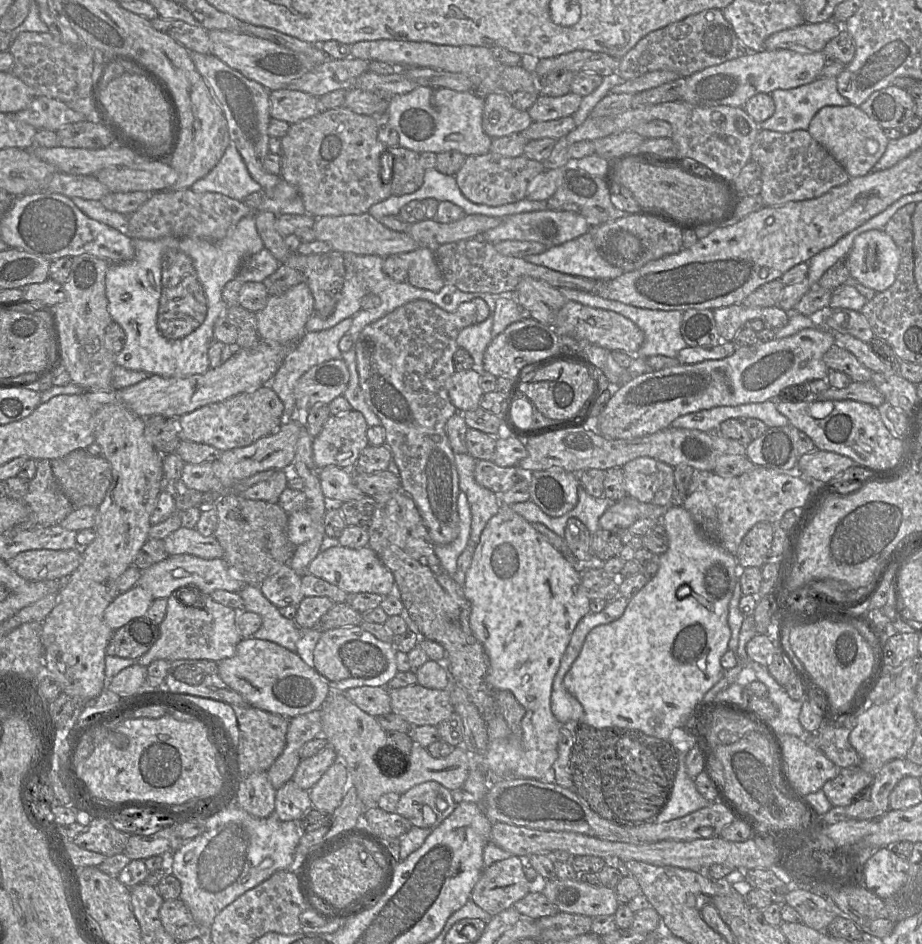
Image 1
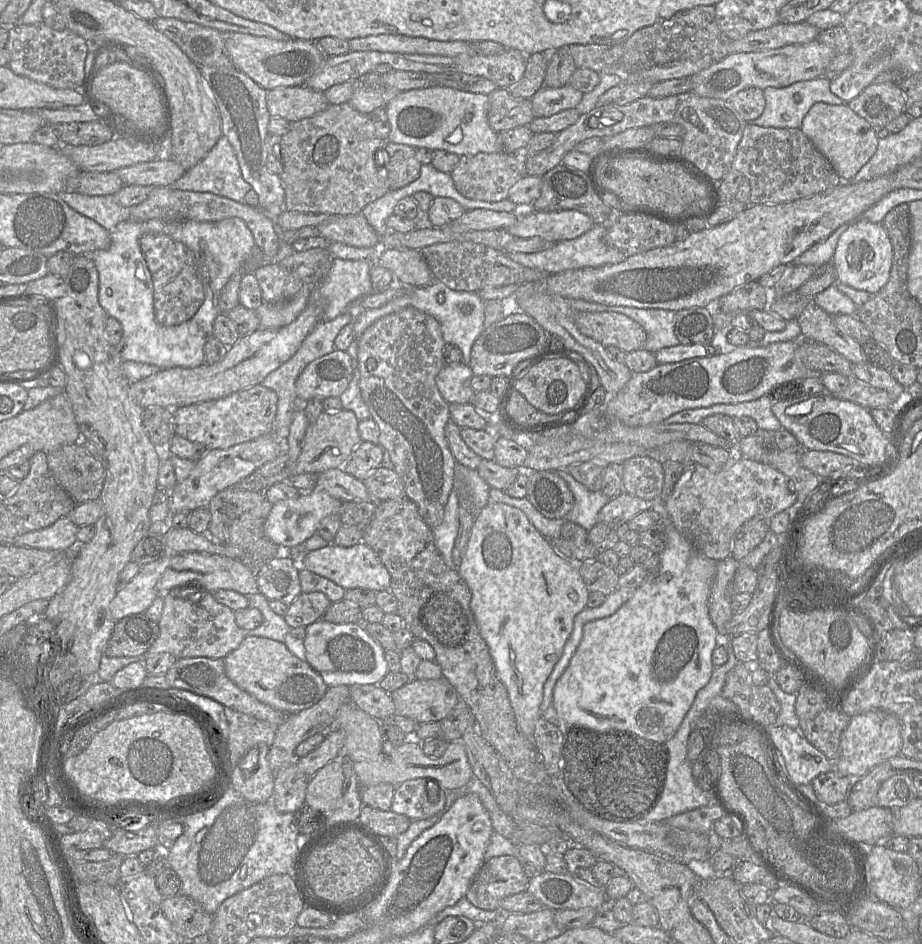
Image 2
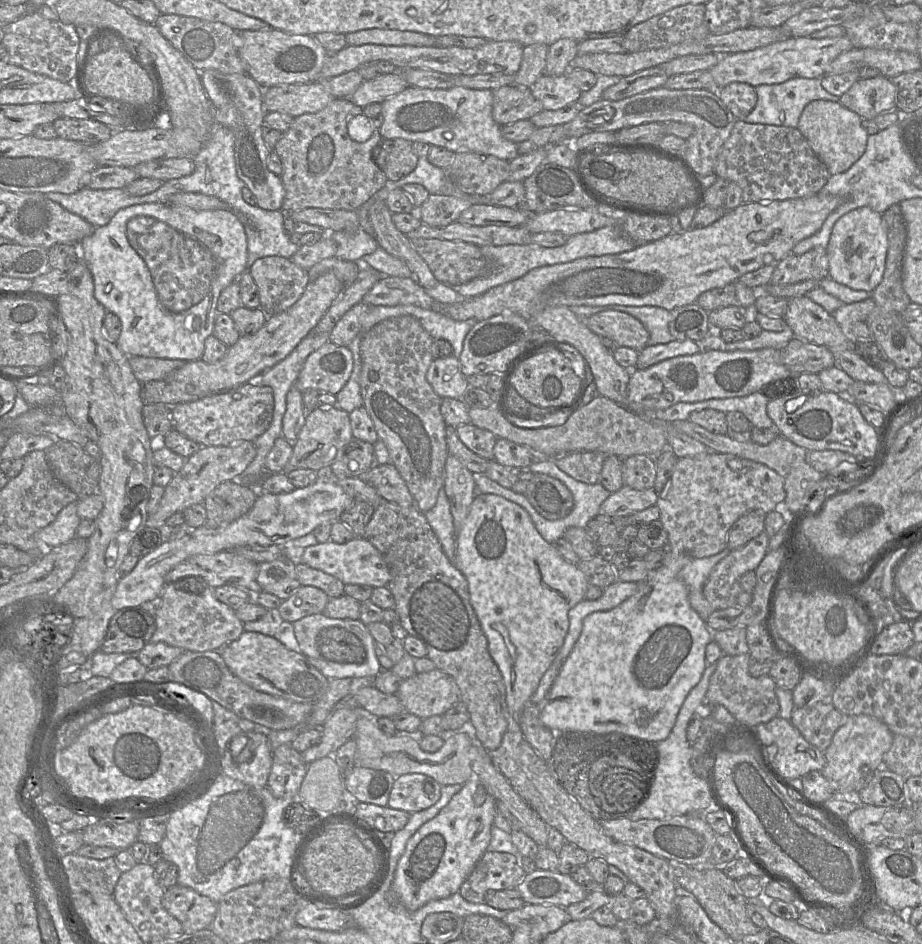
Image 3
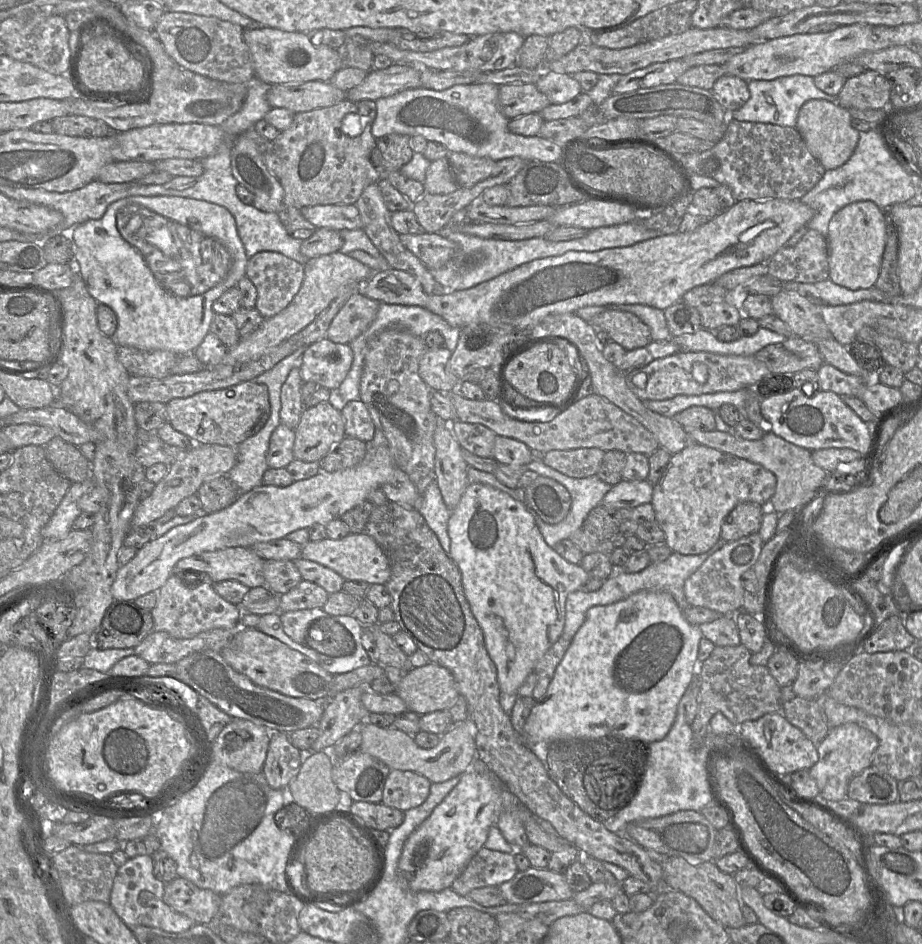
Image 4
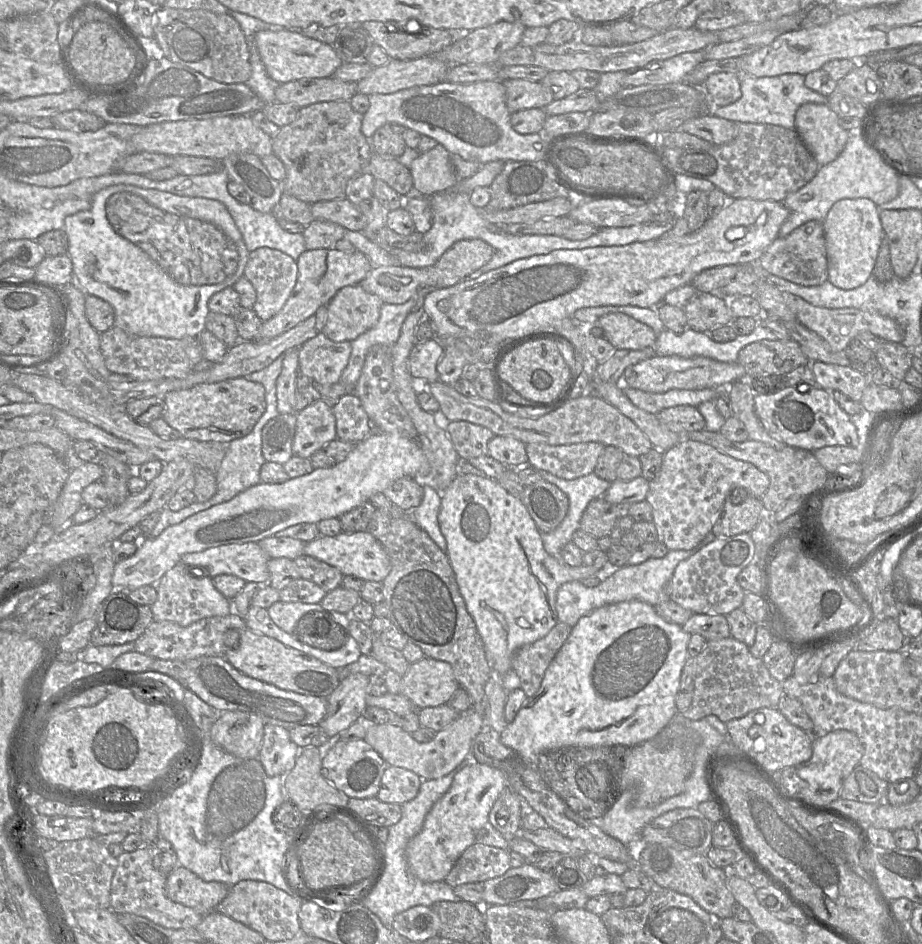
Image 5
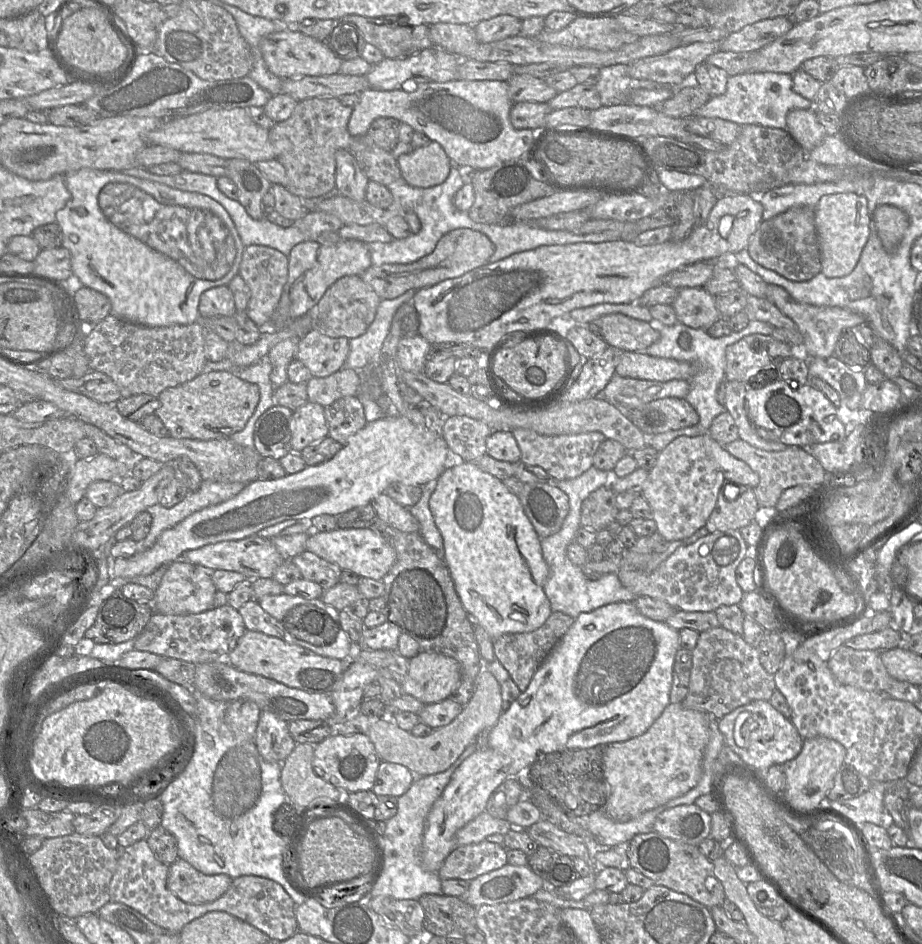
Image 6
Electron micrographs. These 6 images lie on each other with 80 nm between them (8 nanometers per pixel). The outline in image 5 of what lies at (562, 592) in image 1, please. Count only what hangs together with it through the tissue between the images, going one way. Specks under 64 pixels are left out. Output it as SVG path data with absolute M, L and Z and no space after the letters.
M458 474L441 494L438 515L440 530L447 542L447 556L456 576L459 591L483 641L492 672L497 678L512 670L515 653L525 645L545 637L557 624L556 594L561 585L592 576L606 578L607 569L566 565L549 555L541 532L519 496L509 493L487 476Z

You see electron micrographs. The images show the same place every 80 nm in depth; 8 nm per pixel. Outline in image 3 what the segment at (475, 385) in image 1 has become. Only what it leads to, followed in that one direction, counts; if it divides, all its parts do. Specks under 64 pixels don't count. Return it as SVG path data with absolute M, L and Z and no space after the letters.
M454 356L435 358L427 374L427 381L441 398L463 398L470 387L467 377L462 373L461 364Z

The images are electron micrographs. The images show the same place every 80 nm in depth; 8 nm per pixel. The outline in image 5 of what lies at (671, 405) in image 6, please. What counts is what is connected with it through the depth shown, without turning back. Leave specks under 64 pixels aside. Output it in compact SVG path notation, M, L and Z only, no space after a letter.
M678 405L665 408L656 414L661 424L669 430L679 433L681 441L689 439L688 435L693 431L705 429L705 420L697 407L691 405Z

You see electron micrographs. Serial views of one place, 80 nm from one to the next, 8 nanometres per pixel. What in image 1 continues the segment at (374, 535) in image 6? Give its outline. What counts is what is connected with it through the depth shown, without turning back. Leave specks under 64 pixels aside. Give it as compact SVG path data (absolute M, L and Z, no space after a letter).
M335 546L320 551L309 564L307 572L337 586L347 594L366 592L385 597L395 592L392 572L368 546L357 549Z

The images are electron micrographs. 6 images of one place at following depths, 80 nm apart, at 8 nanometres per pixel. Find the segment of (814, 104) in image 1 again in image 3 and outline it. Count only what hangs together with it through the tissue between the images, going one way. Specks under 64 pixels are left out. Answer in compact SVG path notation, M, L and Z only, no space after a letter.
M791 78L780 84L763 84L755 87L757 103L755 108L744 119L747 123L787 126L796 128L805 106L814 100L827 100L840 103L838 96L827 92L821 78Z

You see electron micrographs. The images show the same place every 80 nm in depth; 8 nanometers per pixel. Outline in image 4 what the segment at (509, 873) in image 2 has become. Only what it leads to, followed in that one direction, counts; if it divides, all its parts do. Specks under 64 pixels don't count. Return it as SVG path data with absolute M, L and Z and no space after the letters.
M482 847L470 860L451 888L461 896L468 896L476 888L499 886L518 872L514 855Z

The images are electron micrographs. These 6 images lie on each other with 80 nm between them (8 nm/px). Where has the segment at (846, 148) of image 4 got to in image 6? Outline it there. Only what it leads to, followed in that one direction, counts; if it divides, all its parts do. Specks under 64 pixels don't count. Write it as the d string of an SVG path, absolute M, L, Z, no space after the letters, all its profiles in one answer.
M796 109L788 113L787 131L806 153L818 147L827 136L814 109Z

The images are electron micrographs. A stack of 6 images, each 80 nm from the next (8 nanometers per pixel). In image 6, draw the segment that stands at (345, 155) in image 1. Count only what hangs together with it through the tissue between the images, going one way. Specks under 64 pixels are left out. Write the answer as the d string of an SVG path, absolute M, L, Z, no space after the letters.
M309 98L299 101L292 115L285 121L275 123L269 130L277 160L285 167L286 189L301 199L319 198L336 192L335 184L335 153L339 149L347 149L352 136L348 131L348 122L353 108L343 105L338 98Z

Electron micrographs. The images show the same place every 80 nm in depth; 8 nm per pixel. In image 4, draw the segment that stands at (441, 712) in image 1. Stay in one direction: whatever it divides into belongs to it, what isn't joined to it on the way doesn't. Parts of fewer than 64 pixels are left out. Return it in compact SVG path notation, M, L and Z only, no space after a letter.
M432 662L409 669L395 693L404 700L409 711L420 716L448 710L460 695L452 673Z

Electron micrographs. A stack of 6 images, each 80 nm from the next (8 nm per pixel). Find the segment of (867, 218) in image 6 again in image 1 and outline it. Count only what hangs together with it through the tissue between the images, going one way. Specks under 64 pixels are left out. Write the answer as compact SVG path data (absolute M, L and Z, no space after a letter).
M869 230L855 238L847 254L853 279L880 293L893 285L899 268L899 252L882 230Z

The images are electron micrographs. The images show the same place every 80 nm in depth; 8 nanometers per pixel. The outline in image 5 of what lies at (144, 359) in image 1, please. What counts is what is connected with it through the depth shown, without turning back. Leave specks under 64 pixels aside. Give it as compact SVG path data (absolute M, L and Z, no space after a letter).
M116 184L98 191L92 199L91 208L69 215L64 220L64 230L68 237L68 251L72 261L74 277L86 294L97 296L112 305L115 310L115 326L135 336L164 337L181 339L197 337L205 330L209 314L208 301L217 292L232 287L244 276L249 251L227 208L218 200L179 196L170 192L147 189L130 184Z

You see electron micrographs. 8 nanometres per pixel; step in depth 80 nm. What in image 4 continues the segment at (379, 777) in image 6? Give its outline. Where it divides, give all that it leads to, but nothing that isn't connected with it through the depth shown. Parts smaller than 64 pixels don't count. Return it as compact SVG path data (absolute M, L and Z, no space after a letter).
M391 770L385 780L381 803L403 812L418 807L427 799L431 784L415 772Z

